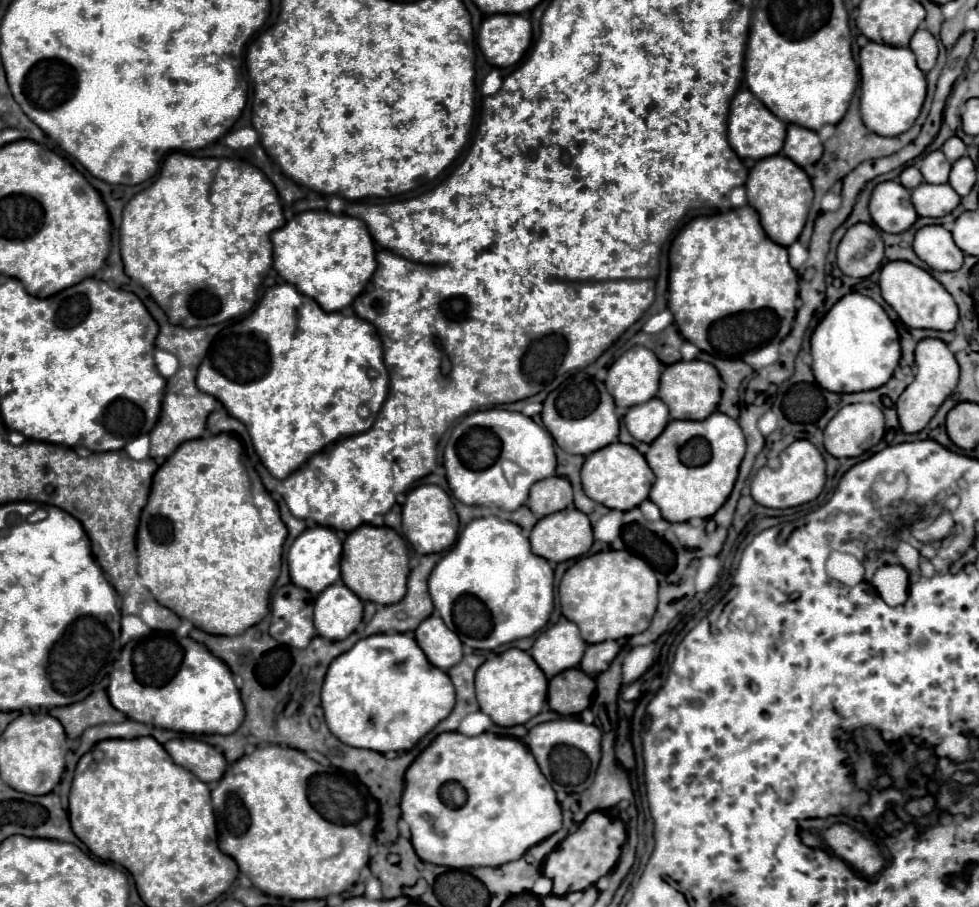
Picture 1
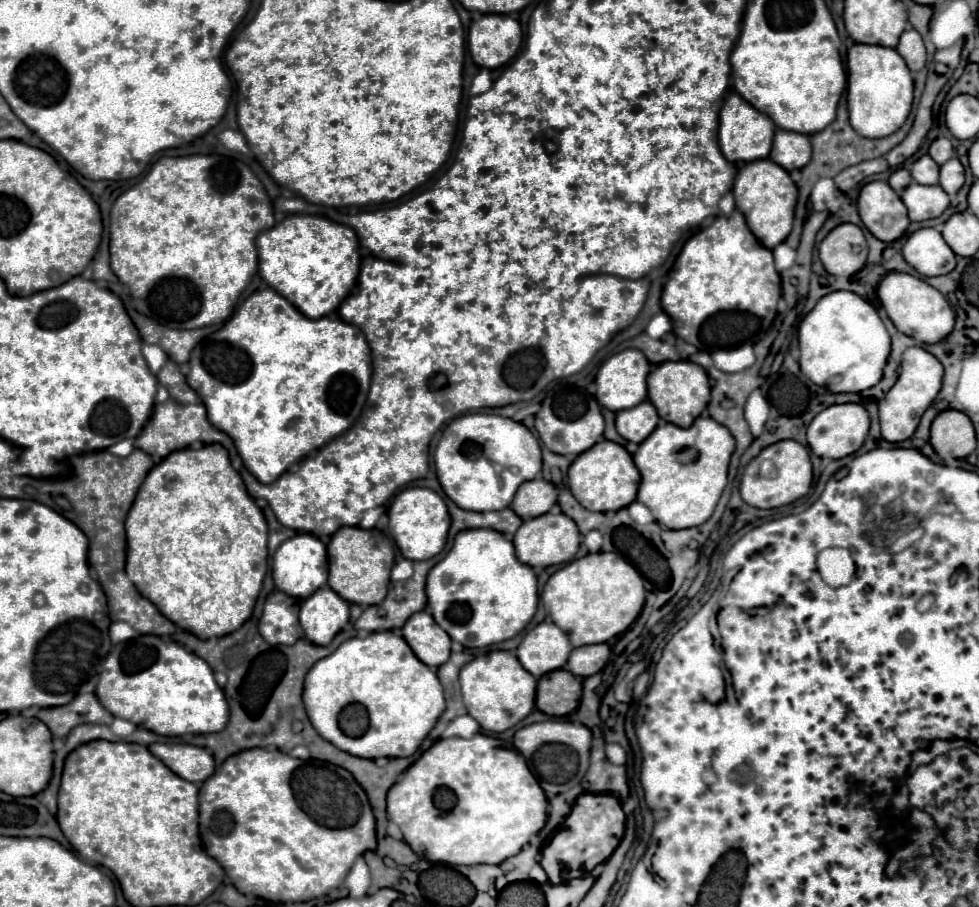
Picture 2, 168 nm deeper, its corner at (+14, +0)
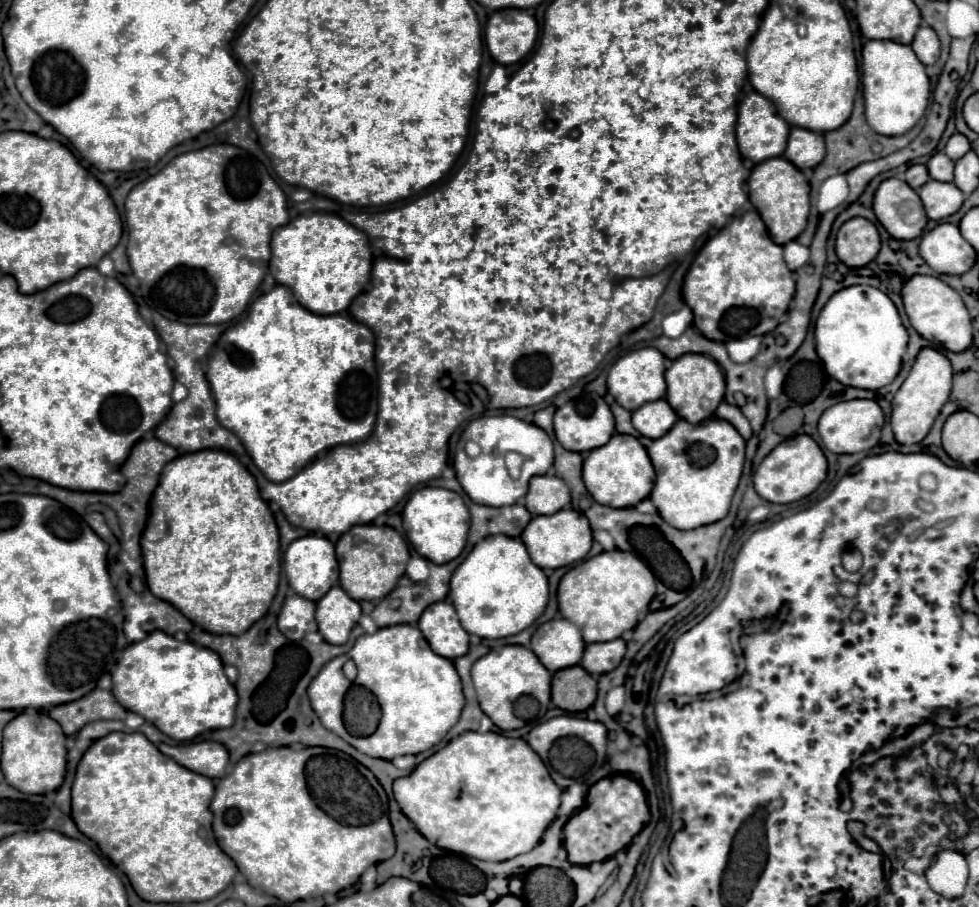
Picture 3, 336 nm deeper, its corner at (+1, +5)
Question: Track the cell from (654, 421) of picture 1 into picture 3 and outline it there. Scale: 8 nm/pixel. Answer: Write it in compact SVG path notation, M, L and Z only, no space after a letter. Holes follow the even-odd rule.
M665 399L645 403L633 411L633 427L643 437L649 437L649 439L663 437L673 427L675 421L677 421L677 415Z

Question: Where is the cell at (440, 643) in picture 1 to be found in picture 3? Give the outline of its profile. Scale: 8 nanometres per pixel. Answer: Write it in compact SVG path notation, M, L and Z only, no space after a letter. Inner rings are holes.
M449 601L429 605L419 617L417 627L423 631L431 649L445 659L457 659L469 649L469 633L461 627Z

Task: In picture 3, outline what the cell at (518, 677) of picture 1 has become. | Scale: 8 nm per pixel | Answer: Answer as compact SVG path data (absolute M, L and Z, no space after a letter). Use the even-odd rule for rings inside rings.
M505 645L497 651L489 651L471 667L471 677L473 677L473 685L475 685L477 699L479 699L483 713L489 715L491 721L501 731L519 729L527 723L519 719L513 711L515 701L523 695L531 695L533 699L537 699L537 703L541 705L539 709L541 713L547 711L549 699L551 699L551 673L541 665L541 661L537 661L537 655L527 647Z

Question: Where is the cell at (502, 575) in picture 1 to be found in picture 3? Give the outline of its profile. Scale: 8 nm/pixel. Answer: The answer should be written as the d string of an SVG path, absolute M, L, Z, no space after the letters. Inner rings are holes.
M507 535L479 541L455 569L449 583L449 599L457 609L463 629L481 639L501 639L527 629L545 611L547 595L547 575L541 567L533 565L523 541Z

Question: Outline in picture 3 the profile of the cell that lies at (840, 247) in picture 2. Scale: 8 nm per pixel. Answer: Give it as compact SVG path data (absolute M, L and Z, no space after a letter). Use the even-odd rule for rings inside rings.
M865 217L845 221L835 239L835 253L847 267L865 267L881 249L877 227Z

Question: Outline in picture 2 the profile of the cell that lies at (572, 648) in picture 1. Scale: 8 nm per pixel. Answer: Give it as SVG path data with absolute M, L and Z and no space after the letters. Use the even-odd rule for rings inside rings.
M544 620L526 632L516 656L534 678L540 678L552 670L564 668L570 652L572 644L568 636L554 622Z

